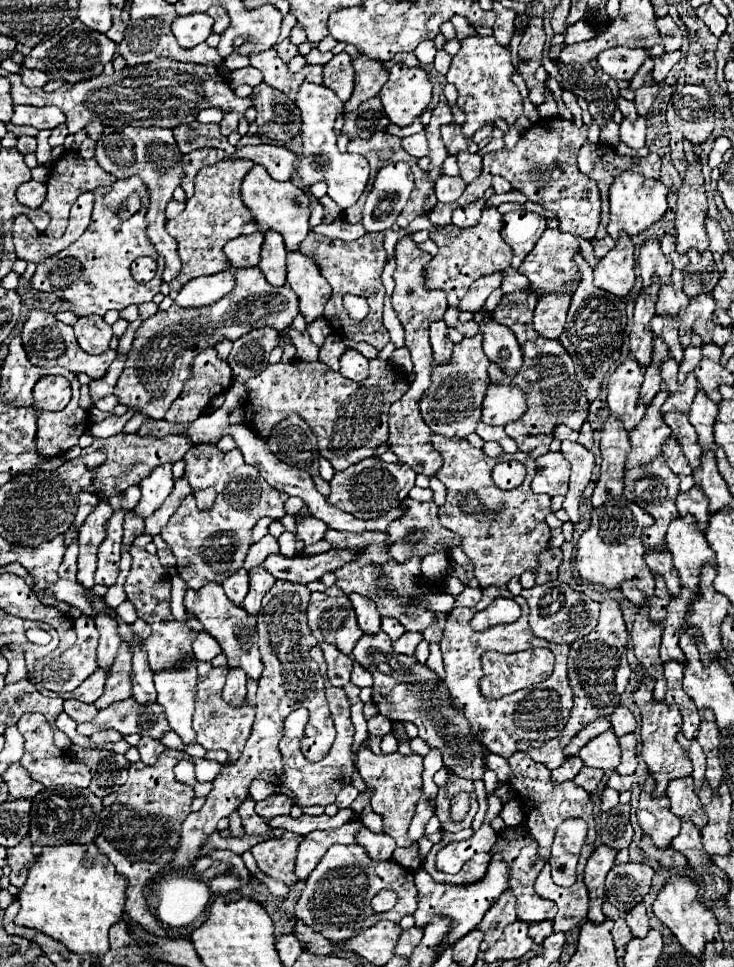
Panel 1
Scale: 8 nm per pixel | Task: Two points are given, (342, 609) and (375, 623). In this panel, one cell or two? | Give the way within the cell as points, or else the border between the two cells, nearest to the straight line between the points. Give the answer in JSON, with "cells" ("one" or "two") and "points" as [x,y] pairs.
{"cells":"two","points":[[349,596],[349,599],[353,604],[353,609],[356,613],[358,626],[361,627],[361,629],[364,631],[364,634]]}

